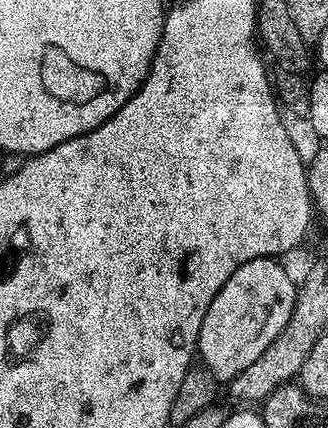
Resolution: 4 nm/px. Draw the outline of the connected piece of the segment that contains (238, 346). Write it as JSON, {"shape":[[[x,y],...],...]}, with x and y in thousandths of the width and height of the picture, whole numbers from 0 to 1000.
{"shape":[[[771,603],[738,612],[689,654],[677,671],[655,682],[622,729],[622,743],[610,757],[598,797],[598,827],[613,853],[655,886],[698,888],[738,874],[744,860],[756,860],[774,843],[823,811],[845,790],[857,790],[860,769],[884,755],[890,724],[875,708],[893,699],[902,685],[899,661],[884,661],[872,631],[857,621],[857,610],[820,603]]]}

